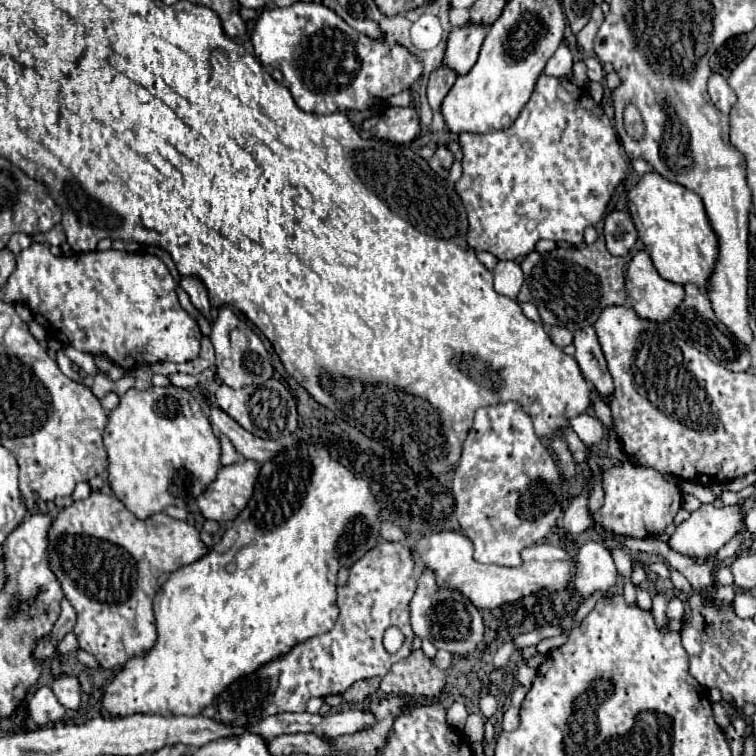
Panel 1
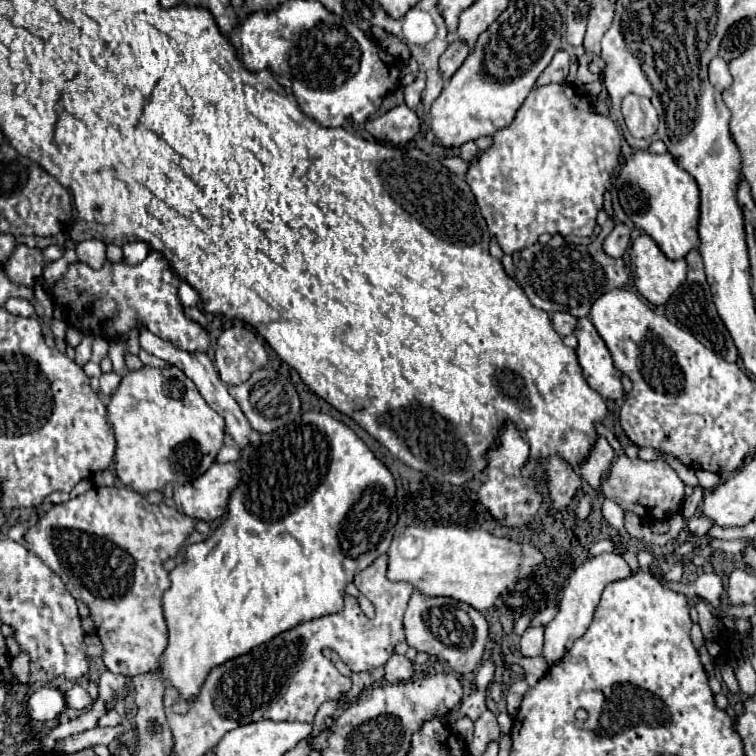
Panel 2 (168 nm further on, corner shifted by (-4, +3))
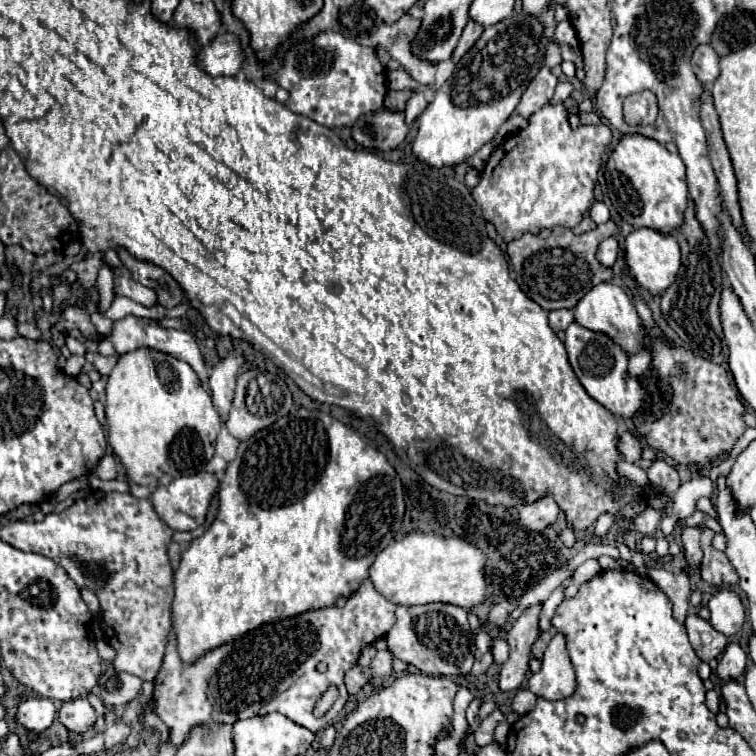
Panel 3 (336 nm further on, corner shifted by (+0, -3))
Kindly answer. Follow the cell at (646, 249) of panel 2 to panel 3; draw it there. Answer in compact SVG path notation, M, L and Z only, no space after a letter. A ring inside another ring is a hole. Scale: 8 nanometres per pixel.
M635 228L627 238L625 238L625 260L631 270L631 274L637 278L639 286L649 290L651 294L659 294L673 284L677 270L681 266L681 254L677 248L675 234L667 232L657 232L653 228Z

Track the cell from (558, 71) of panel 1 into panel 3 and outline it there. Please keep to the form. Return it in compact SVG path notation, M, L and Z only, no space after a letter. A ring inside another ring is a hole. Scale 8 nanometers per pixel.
M543 66L541 72L537 72L537 76L533 78L533 84L529 84L529 88L525 90L525 96L521 96L521 102L517 104L515 112L523 118L529 118L533 112L541 110L551 100L555 86L557 78L547 66Z

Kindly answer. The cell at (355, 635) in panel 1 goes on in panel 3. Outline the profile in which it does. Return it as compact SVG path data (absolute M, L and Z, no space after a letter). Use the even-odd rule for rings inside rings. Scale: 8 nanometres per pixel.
M365 580L357 592L353 592L347 598L347 604L343 608L331 606L331 608L319 608L319 610L309 610L303 612L301 616L277 620L273 624L263 624L259 630L247 632L241 640L233 640L233 644L223 644L221 648L213 648L213 652L207 652L201 656L201 660L195 660L193 664L185 664L179 654L177 654L177 640L173 632L169 632L167 648L165 648L165 658L161 664L161 670L157 672L153 684L153 710L157 716L169 726L171 730L171 740L173 744L181 746L183 740L187 738L189 730L195 724L207 724L207 722L237 722L239 718L251 718L251 716L263 716L267 712L281 712L293 722L305 726L311 732L321 730L323 726L331 724L333 718L343 710L345 700L347 700L347 690L343 684L343 674L345 670L353 668L357 664L357 658L361 650L369 644L373 644L377 638L385 636L389 628L395 624L395 604L383 598L369 580ZM325 662L327 672L317 672L317 664ZM329 686L339 688L339 698L335 700L333 708L323 716L315 718L313 716L313 706L315 702L325 694Z

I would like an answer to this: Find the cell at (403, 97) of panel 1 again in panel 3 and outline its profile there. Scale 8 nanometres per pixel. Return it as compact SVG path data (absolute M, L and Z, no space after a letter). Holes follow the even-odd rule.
M415 92L415 94L409 98L409 102L407 102L407 108L405 108L405 122L411 124L411 122L425 110L425 106L427 106L427 100L425 100L423 92Z

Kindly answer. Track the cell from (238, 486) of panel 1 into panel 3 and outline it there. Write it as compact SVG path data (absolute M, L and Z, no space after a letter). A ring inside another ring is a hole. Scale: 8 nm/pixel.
M197 472L193 476L175 478L167 486L157 486L153 490L153 494L149 496L149 500L151 500L153 508L155 508L155 512L159 514L159 518L171 530L177 530L177 528L195 530L195 528L203 526L205 514L207 514L207 508L209 508L209 500L211 500L213 492L217 490L217 486L219 486L219 482L215 480L213 474L209 474L209 472Z

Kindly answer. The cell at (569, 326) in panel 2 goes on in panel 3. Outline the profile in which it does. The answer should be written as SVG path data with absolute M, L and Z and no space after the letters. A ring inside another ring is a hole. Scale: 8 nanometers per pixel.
M561 308L561 310L553 310L553 312L549 312L549 326L551 326L555 332L565 330L571 322L573 322L573 312L567 310L567 308Z

